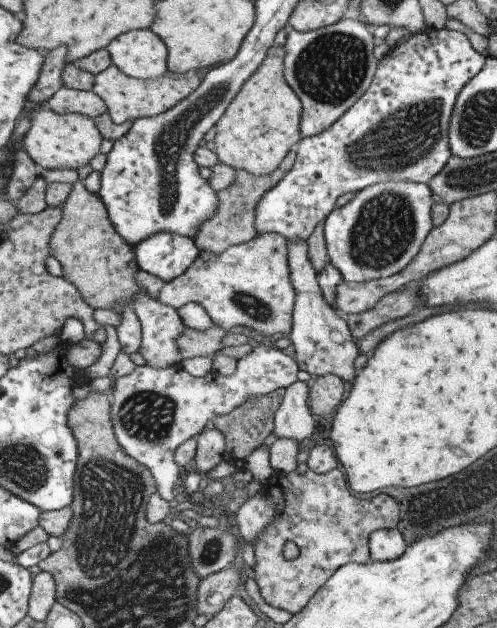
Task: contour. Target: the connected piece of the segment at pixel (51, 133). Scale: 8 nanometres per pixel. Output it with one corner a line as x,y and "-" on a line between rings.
40,109
31,116
28,130
22,137
22,149
40,169
76,170
96,156
100,150
101,134
93,119
80,113
58,114
50,109

